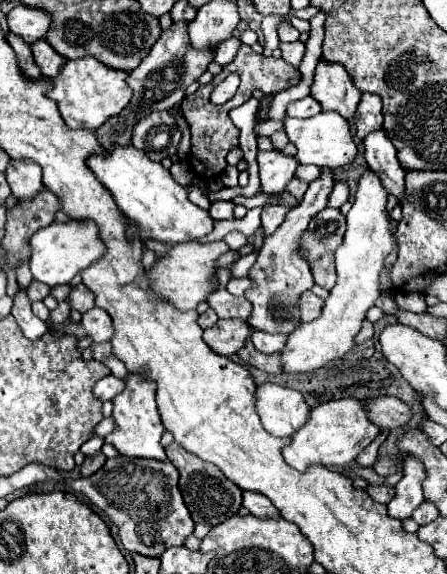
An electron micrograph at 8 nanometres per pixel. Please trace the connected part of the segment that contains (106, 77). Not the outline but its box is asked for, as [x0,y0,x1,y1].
[50,57,132,131]

